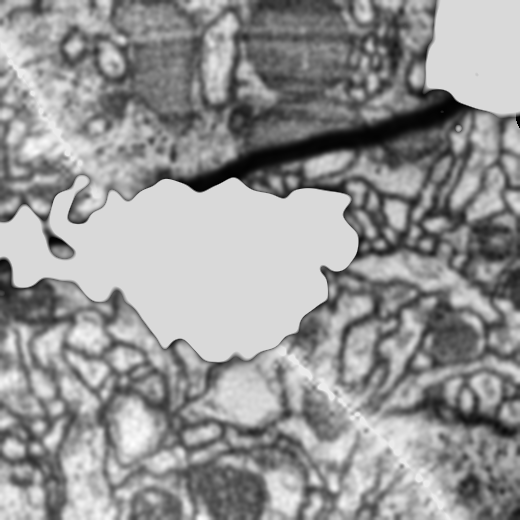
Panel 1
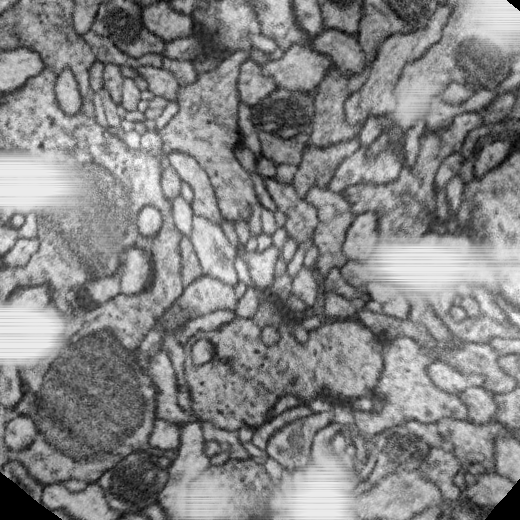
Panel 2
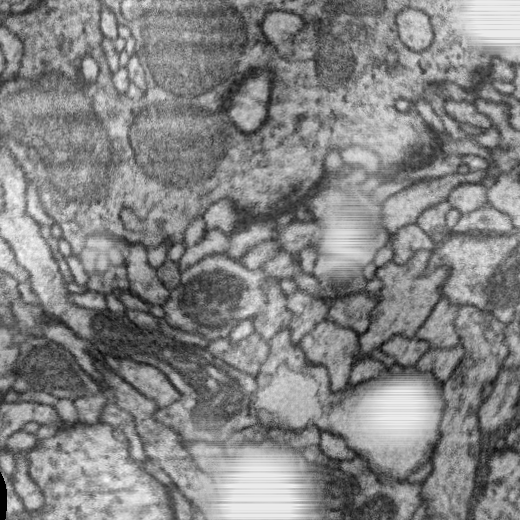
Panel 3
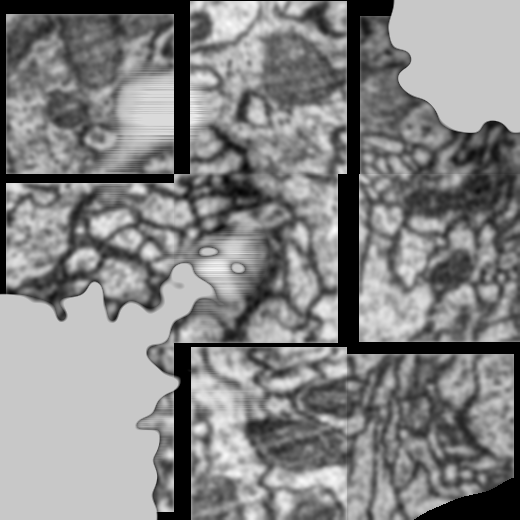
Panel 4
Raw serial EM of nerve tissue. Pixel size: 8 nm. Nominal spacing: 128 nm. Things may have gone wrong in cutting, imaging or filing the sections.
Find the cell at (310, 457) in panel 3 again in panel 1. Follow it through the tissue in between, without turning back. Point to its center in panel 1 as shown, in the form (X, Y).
(204, 455)

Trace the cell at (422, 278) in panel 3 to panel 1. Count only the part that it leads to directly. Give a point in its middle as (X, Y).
(135, 327)

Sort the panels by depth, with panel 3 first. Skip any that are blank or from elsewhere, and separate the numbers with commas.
3, 1, 4, 2

